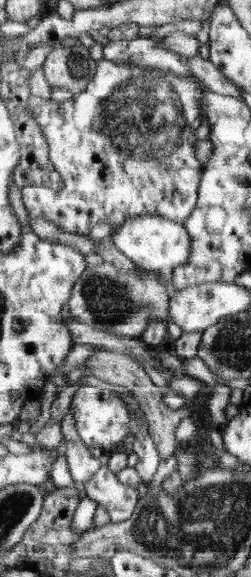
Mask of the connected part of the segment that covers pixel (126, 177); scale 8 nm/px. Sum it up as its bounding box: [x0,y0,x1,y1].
[22,58,205,236]

